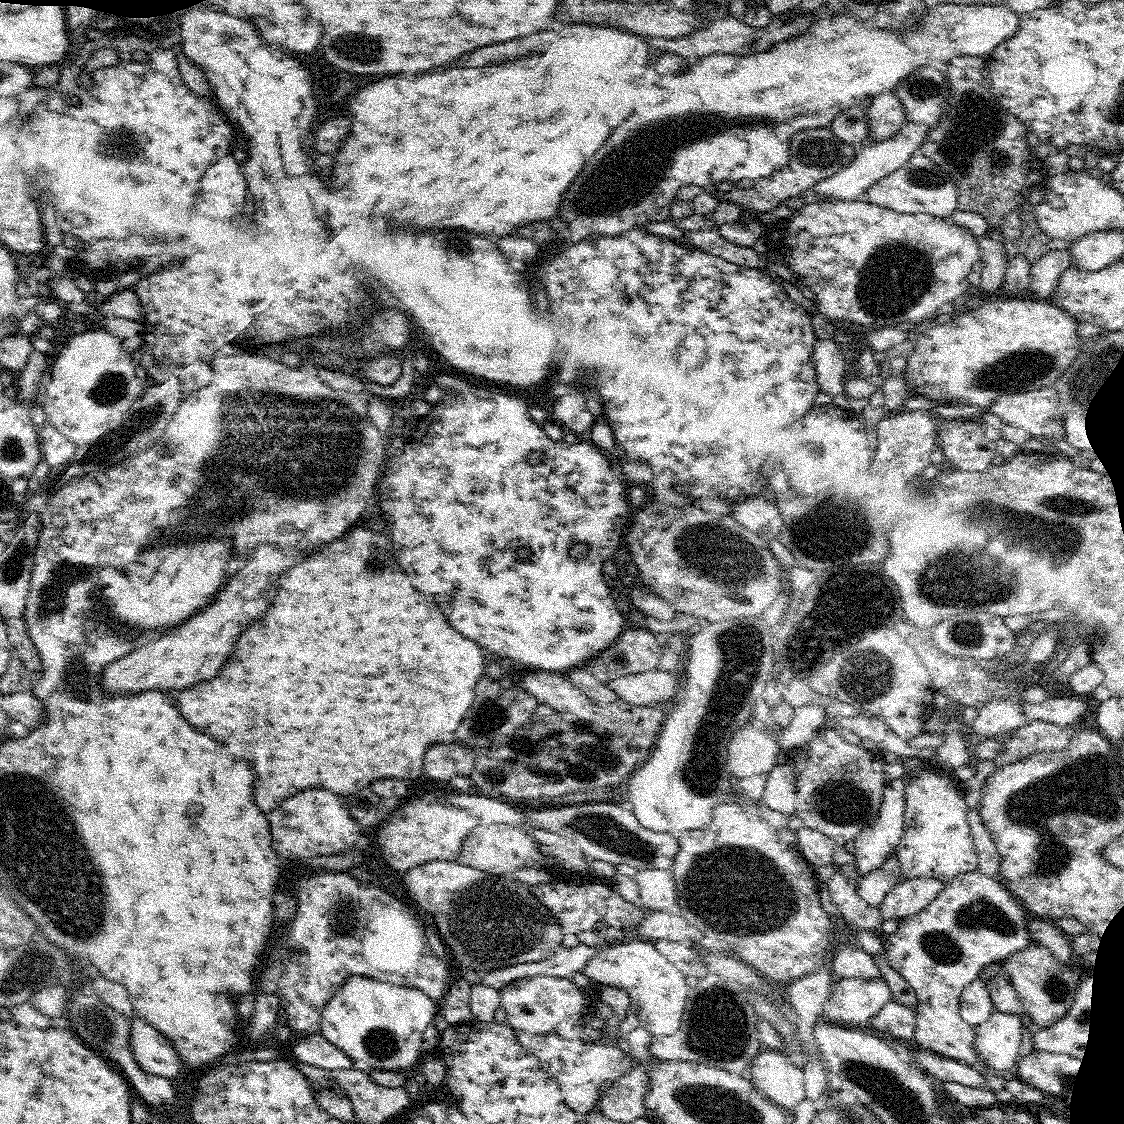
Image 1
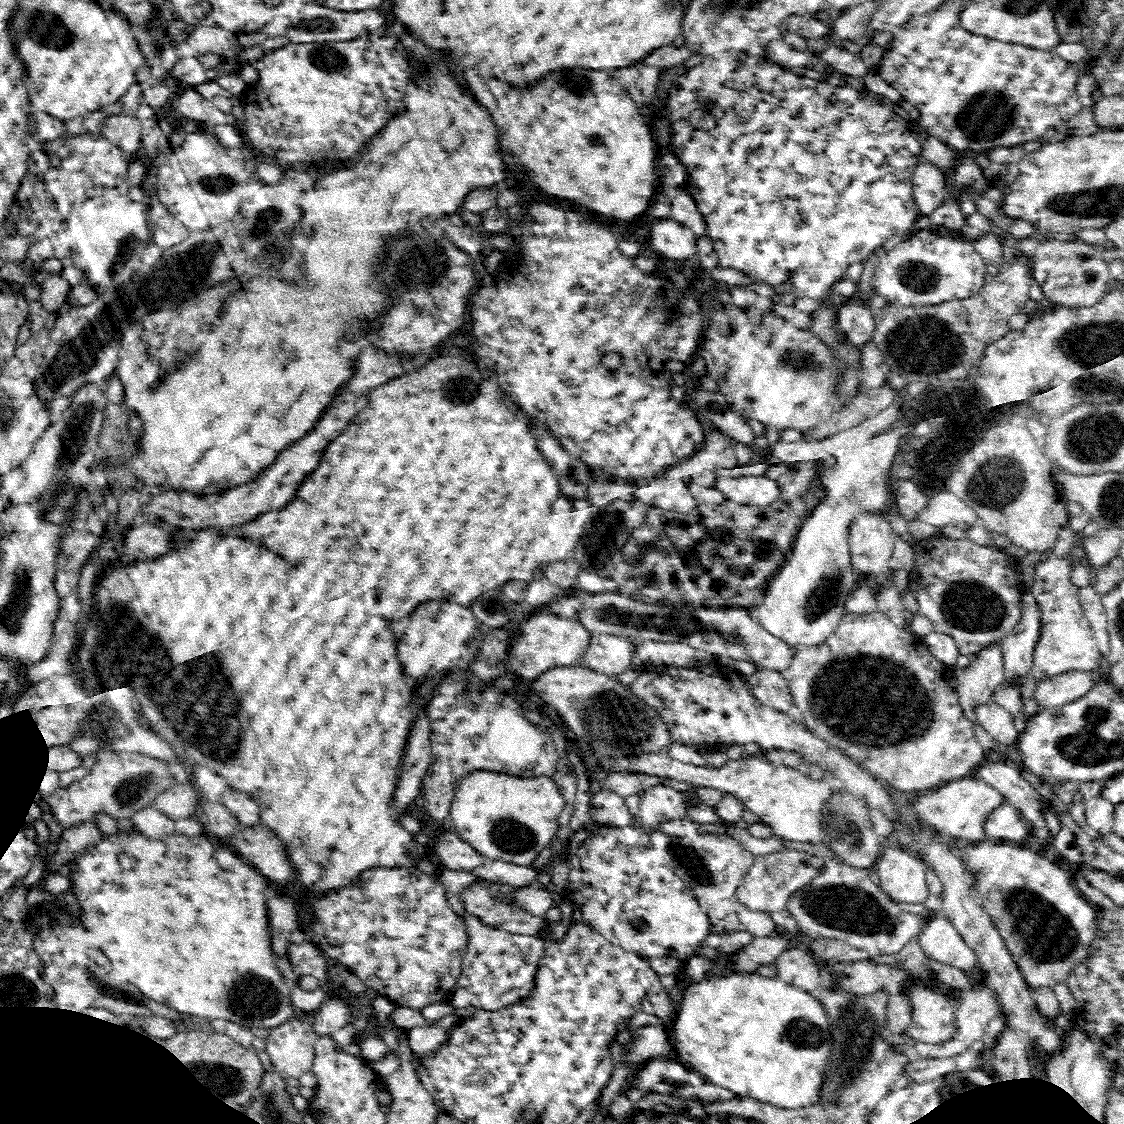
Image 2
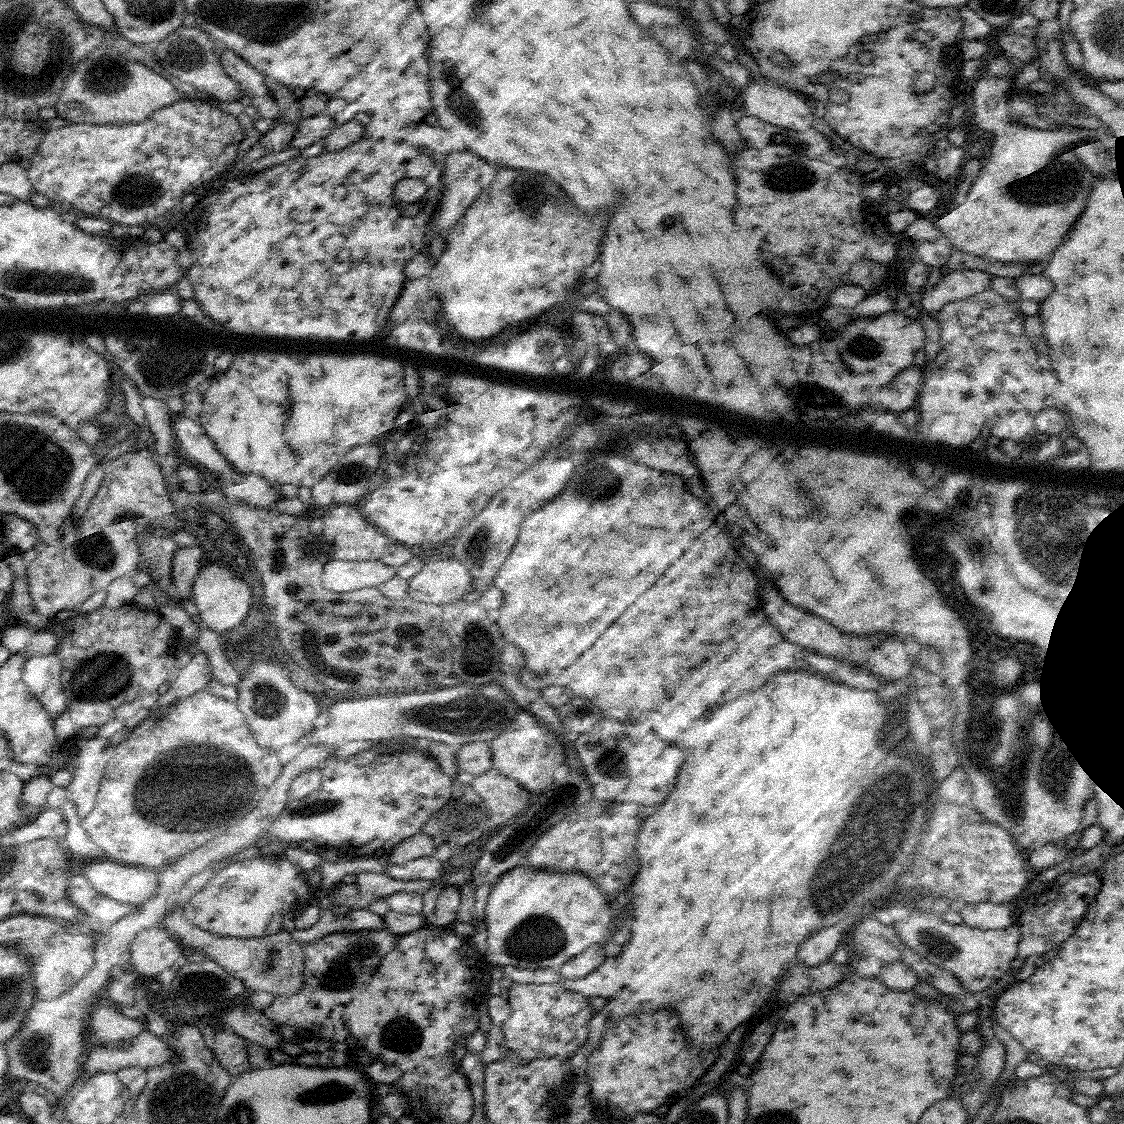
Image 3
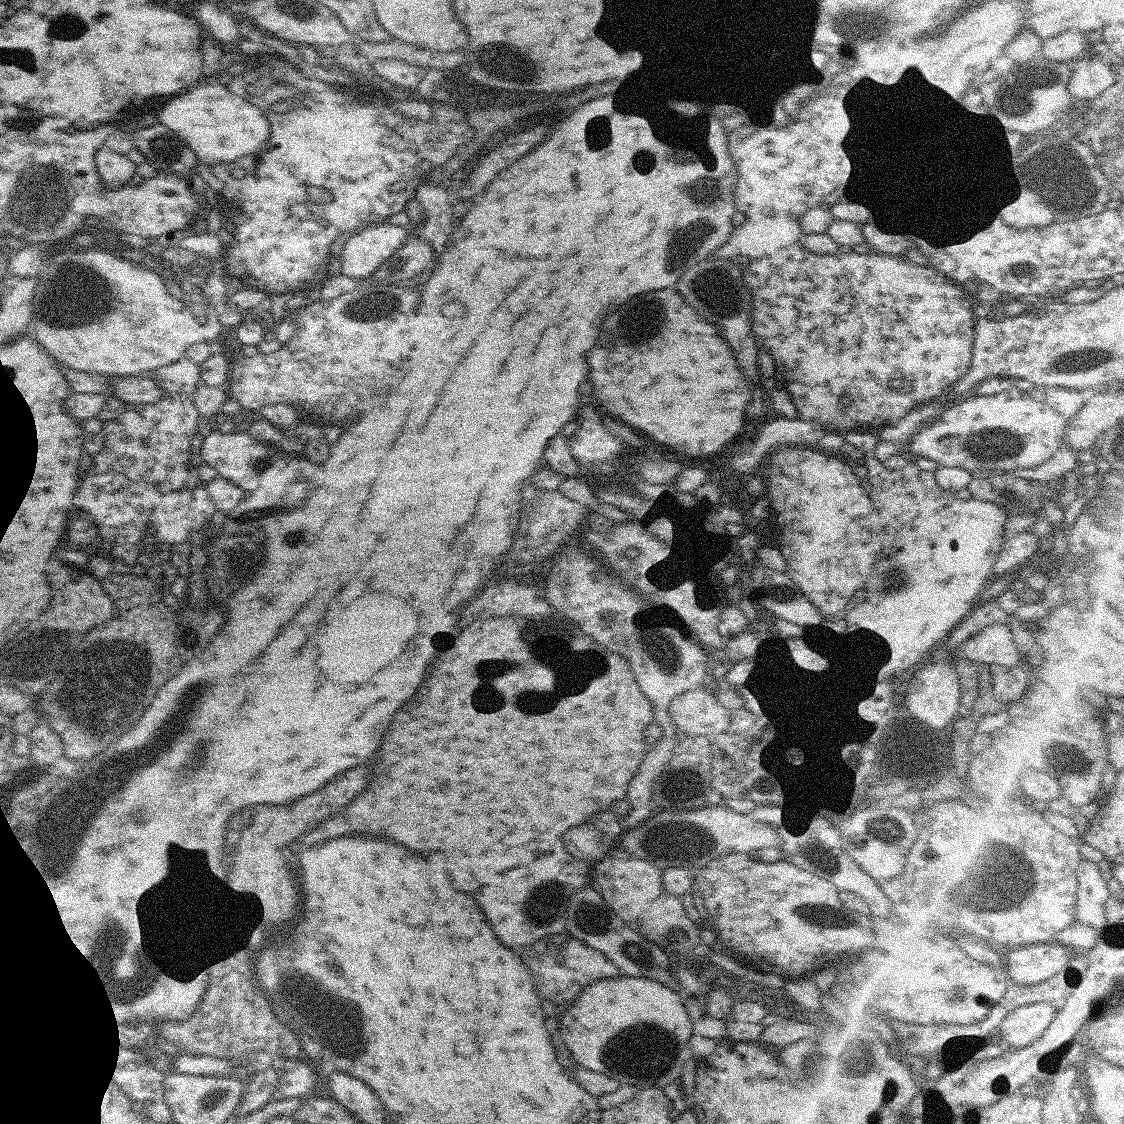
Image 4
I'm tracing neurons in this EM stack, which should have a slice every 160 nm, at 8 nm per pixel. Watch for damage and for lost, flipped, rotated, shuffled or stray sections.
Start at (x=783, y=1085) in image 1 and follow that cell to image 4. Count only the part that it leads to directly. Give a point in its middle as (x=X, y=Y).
(x=1022, y=1027)

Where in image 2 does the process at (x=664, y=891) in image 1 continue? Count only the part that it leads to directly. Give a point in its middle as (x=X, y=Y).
(x=773, y=689)

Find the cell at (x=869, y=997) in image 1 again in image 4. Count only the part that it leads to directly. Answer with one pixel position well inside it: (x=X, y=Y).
(x=1032, y=964)

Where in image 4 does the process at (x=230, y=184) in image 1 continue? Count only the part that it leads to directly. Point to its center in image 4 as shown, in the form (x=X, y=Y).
(x=367, y=252)

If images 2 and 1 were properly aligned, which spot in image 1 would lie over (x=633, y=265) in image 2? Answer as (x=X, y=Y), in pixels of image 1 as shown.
(x=546, y=451)

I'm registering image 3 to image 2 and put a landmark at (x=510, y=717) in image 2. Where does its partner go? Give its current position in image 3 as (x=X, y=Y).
(x=552, y=826)

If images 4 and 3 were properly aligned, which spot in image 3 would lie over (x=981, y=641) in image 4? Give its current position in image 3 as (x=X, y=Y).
(x=171, y=530)

